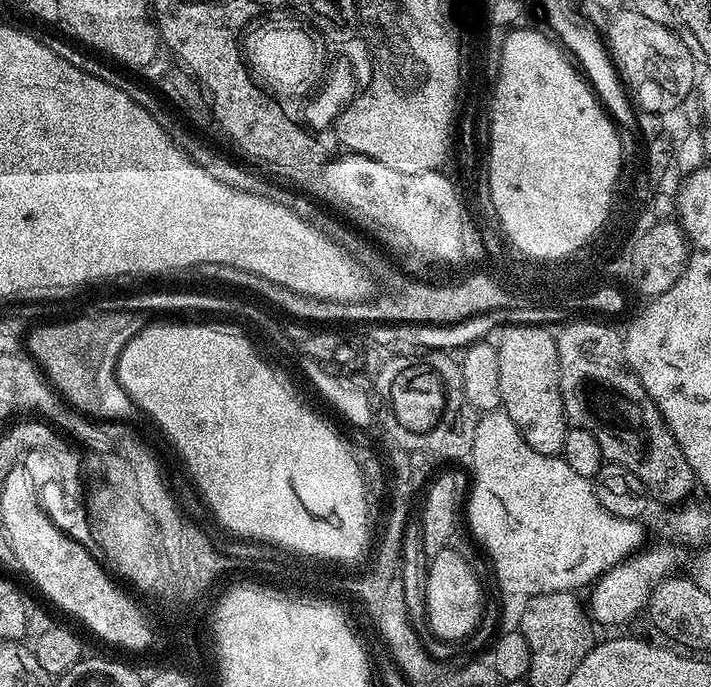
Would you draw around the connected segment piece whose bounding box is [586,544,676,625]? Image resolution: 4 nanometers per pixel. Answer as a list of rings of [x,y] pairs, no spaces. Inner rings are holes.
[[[656,544],[653,548],[641,547],[627,560],[614,566],[595,584],[591,585],[592,597],[586,600],[590,615],[597,625],[628,624],[636,615],[648,607],[650,594],[662,581],[673,575],[676,564],[676,552],[668,544]]]

